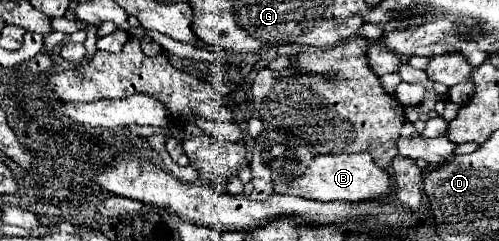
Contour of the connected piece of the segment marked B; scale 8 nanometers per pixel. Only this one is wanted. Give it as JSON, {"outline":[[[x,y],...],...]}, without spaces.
{"outline":[[[359,152],[359,154],[339,154],[339,156],[315,156],[311,166],[305,174],[299,178],[277,182],[273,188],[277,194],[293,194],[307,200],[319,200],[319,202],[363,202],[363,200],[375,200],[389,192],[389,176],[385,170],[381,170],[371,154]]]}

